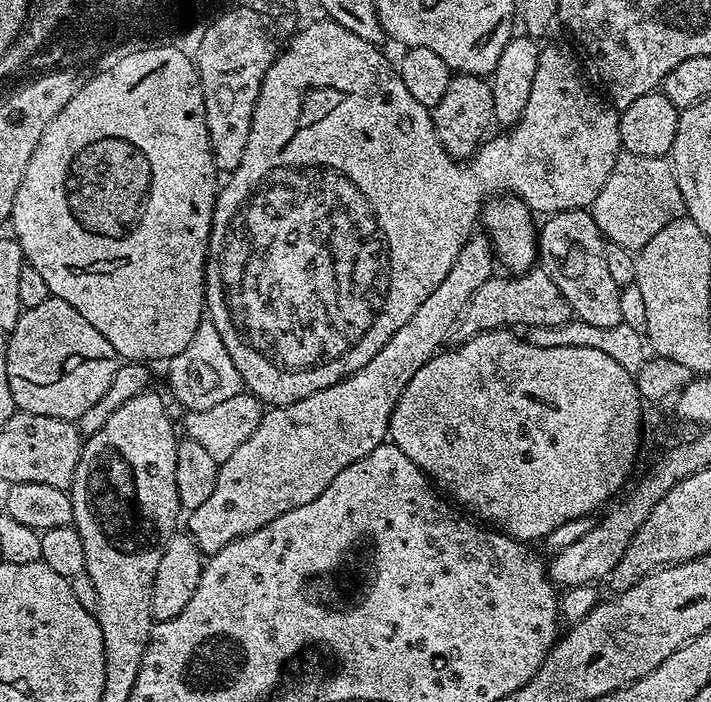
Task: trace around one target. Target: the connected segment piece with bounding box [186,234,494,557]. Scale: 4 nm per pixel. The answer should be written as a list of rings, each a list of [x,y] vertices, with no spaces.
[[[473,234],[469,236],[468,241],[458,250],[458,258],[454,258],[454,266],[450,266],[446,278],[442,278],[442,282],[438,282],[434,294],[430,294],[430,298],[426,298],[426,302],[422,302],[422,306],[418,306],[418,310],[414,310],[414,314],[400,329],[390,333],[386,346],[382,346],[382,350],[378,350],[378,354],[374,354],[374,358],[370,358],[370,362],[366,366],[362,366],[362,370],[358,370],[353,376],[346,377],[345,380],[333,382],[326,390],[310,394],[310,398],[293,400],[291,404],[272,406],[265,411],[264,416],[258,422],[258,430],[254,430],[254,434],[250,434],[250,438],[246,438],[246,442],[242,442],[242,446],[238,446],[238,450],[234,450],[234,454],[230,454],[230,458],[226,458],[220,464],[220,481],[218,486],[214,486],[214,494],[210,494],[210,499],[202,502],[202,506],[193,508],[187,513],[187,535],[192,537],[192,543],[205,557],[213,556],[218,550],[222,550],[222,546],[226,546],[254,530],[262,530],[262,526],[266,526],[266,522],[274,522],[274,518],[278,518],[298,506],[306,506],[306,502],[314,502],[314,498],[318,498],[318,494],[322,494],[322,490],[326,490],[326,486],[330,486],[330,482],[334,482],[334,478],[338,478],[338,474],[342,474],[342,470],[346,470],[346,466],[350,466],[358,458],[366,458],[370,454],[370,450],[385,443],[386,437],[389,435],[388,423],[394,414],[394,406],[398,402],[398,398],[402,398],[402,390],[406,390],[410,378],[414,378],[414,374],[418,374],[418,370],[422,370],[422,366],[426,362],[430,362],[430,358],[445,347],[450,334],[450,326],[454,326],[454,318],[458,318],[458,314],[462,314],[462,310],[466,306],[466,302],[470,302],[474,290],[478,290],[478,286],[482,286],[482,282],[486,282],[494,275],[492,260],[494,264],[492,241],[488,239],[487,235]]]

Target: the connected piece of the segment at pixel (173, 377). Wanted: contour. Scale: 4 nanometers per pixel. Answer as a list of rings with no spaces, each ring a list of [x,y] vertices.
[[[212,320],[200,321],[190,346],[167,361],[168,384],[185,411],[208,410],[243,391],[243,380]]]

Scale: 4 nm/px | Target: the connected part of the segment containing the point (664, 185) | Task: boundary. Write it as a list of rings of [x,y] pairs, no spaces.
[[[627,154],[614,162],[614,170],[610,170],[610,178],[606,178],[606,186],[602,186],[590,211],[605,241],[633,250],[644,248],[658,230],[685,215],[682,190],[671,163],[662,156],[646,158]]]

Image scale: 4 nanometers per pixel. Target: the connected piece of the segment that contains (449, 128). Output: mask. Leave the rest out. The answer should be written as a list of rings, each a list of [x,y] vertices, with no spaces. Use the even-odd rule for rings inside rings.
[[[453,75],[450,86],[446,86],[446,94],[442,94],[442,102],[431,109],[431,114],[438,140],[448,155],[461,162],[467,161],[485,143],[496,124],[491,83],[483,76]]]

